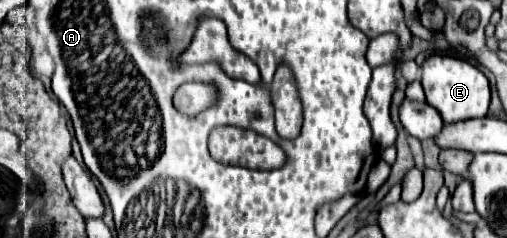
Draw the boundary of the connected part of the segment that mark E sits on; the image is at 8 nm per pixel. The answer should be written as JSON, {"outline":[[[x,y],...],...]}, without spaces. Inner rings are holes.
{"outline":[[[430,54],[422,64],[422,88],[426,92],[426,102],[440,112],[444,124],[468,118],[484,118],[488,112],[490,104],[488,78],[466,60],[444,54]]]}

